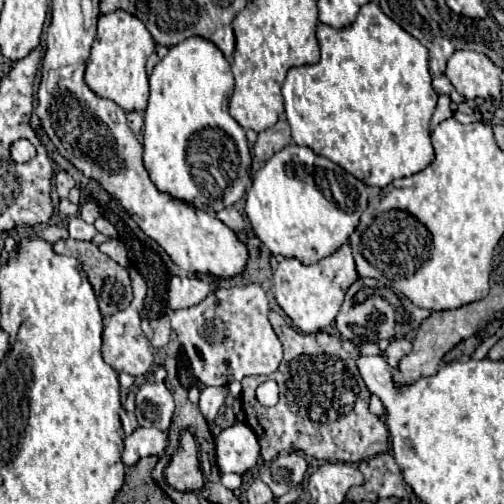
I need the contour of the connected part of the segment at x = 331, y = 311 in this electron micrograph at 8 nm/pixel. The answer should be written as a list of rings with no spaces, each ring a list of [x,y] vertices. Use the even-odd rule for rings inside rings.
[[[344,244],[338,252],[328,258],[322,258],[318,264],[312,266],[304,266],[296,258],[286,258],[276,266],[272,278],[278,306],[288,314],[292,324],[306,334],[320,332],[334,322],[342,306],[344,294],[354,280],[358,280],[358,272],[348,244]]]

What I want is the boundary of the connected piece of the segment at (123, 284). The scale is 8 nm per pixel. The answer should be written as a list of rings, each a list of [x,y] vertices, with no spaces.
[[[58,240],[52,244],[52,250],[56,254],[68,254],[68,256],[74,256],[76,260],[80,260],[86,276],[88,276],[88,282],[92,284],[94,288],[94,294],[98,298],[98,306],[100,306],[100,312],[102,316],[112,316],[124,308],[130,306],[130,300],[132,300],[132,288],[130,288],[130,278],[128,278],[128,272],[118,264],[114,262],[112,258],[108,258],[106,254],[102,254],[98,250],[98,246],[94,246],[92,242],[78,242],[78,240]]]

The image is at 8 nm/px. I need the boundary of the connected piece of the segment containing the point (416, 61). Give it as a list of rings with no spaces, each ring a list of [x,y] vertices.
[[[374,2],[364,4],[356,20],[346,28],[318,24],[316,38],[320,44],[320,62],[292,68],[282,84],[292,140],[300,146],[312,148],[320,156],[330,158],[368,186],[384,188],[396,178],[412,176],[424,170],[434,160],[434,148],[430,144],[430,118],[438,102],[438,94],[432,88],[428,72],[428,50],[412,34],[388,18]]]

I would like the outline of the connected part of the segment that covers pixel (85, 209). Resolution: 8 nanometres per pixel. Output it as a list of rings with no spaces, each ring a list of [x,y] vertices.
[[[84,202],[82,208],[80,208],[80,218],[84,222],[94,222],[96,218],[100,216],[100,210],[98,210],[98,204],[96,202]]]

